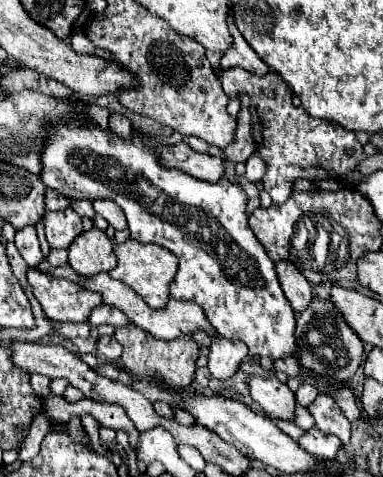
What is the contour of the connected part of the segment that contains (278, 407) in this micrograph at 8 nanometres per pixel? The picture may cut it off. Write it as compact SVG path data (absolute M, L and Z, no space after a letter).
M248 375L248 387L252 399L262 407L264 415L270 419L286 419L292 421L294 417L294 393L288 389L286 383L280 383L274 375L260 377Z

